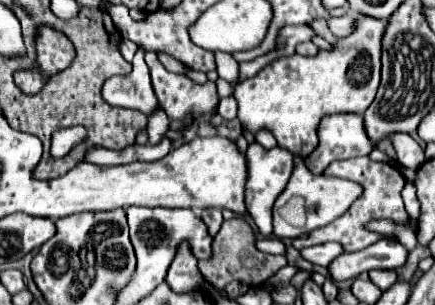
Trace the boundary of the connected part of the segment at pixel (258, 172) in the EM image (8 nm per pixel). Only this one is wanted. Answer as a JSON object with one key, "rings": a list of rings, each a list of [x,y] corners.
{"rings":[[[253,143],[249,145],[247,153],[245,153],[245,159],[247,159],[247,183],[245,183],[245,205],[247,205],[247,213],[253,217],[255,225],[259,227],[259,233],[269,237],[271,231],[273,231],[273,217],[271,217],[271,211],[273,211],[273,203],[275,199],[285,191],[287,187],[287,181],[293,173],[293,155],[281,147],[275,147],[273,151],[267,151],[263,149],[259,143]]]}

